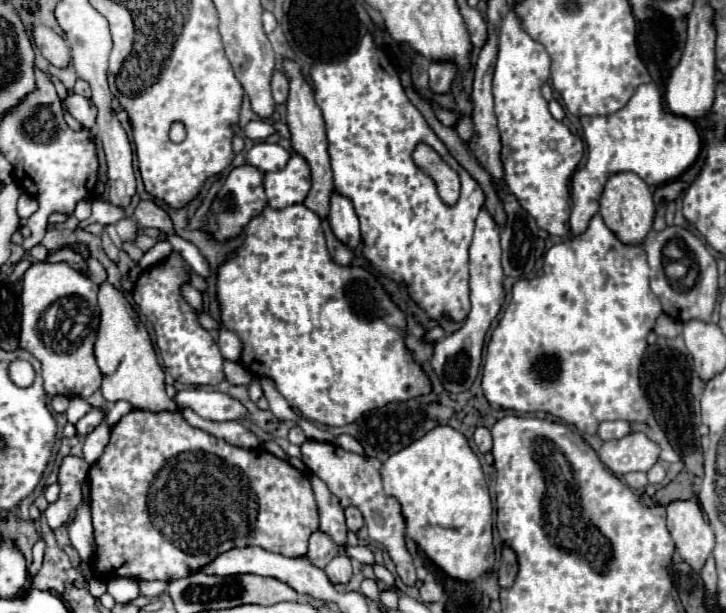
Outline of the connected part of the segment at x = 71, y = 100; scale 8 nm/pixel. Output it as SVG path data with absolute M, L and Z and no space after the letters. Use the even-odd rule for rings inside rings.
M69 93L69 95L61 101L61 105L63 105L63 109L65 109L67 113L71 113L79 123L83 123L85 129L91 129L91 127L95 125L97 109L95 109L95 105L93 105L89 99L85 99L85 97L77 95L77 93Z

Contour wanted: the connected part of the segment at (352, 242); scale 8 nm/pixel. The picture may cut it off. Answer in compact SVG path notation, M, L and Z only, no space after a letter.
M337 191L331 193L331 211L329 211L329 223L339 241L355 249L359 245L361 233L359 233L359 219L355 215L355 209L351 201Z

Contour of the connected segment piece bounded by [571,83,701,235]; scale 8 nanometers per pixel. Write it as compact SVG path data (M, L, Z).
M645 83L639 85L633 93L633 97L629 99L629 103L625 107L621 107L619 111L611 113L611 115L595 115L595 117L581 117L581 127L583 127L583 135L585 135L585 143L587 143L587 161L581 169L575 169L573 173L573 181L571 181L571 199L573 199L573 207L571 207L571 233L579 235L587 229L589 219L597 213L599 209L599 199L603 193L603 185L607 183L607 179L615 173L623 173L623 171L633 171L637 173L647 185L665 185L671 181L677 181L697 159L699 151L701 151L701 135L695 127L695 123L687 117L679 117L679 115L671 115L661 101L661 93L657 89L655 83Z

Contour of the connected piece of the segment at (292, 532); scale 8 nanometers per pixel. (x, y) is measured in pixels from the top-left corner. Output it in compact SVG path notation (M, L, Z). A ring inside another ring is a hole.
M129 411L111 427L111 439L103 455L91 465L87 479L95 529L91 569L103 583L117 577L175 581L195 573L217 555L247 545L285 557L303 557L307 553L307 539L319 529L315 495L309 479L301 471L267 453L263 447L233 447L207 431L195 429L181 417L181 411Z

